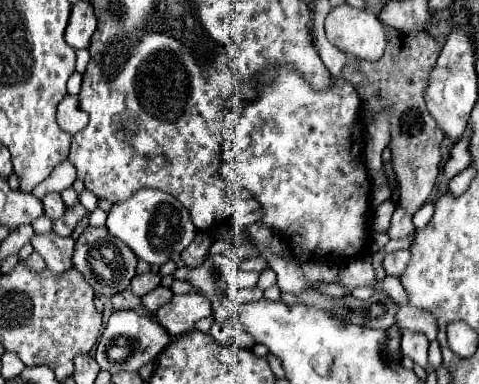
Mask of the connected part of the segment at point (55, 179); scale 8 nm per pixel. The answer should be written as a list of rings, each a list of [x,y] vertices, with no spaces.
[[[63,161],[61,165],[57,165],[57,171],[53,171],[53,175],[49,175],[49,179],[45,179],[45,183],[39,183],[33,189],[33,195],[37,199],[43,199],[47,193],[61,193],[61,191],[69,189],[75,179],[77,179],[75,167],[69,161]]]

